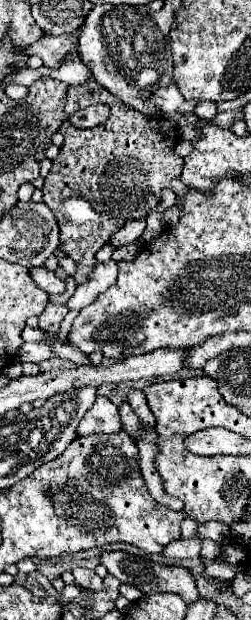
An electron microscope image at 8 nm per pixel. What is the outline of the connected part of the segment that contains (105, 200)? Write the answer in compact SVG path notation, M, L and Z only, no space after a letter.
M90 79L86 85L70 87L68 89L68 101L66 101L66 115L70 117L78 109L84 109L88 105L104 103L110 107L110 117L106 123L96 125L92 129L78 129L68 119L62 123L60 133L64 135L64 147L60 149L58 159L54 159L52 171L46 175L44 185L44 203L52 209L56 215L58 227L60 227L60 249L72 257L80 265L94 267L96 265L96 253L104 243L110 239L112 233L116 233L126 221L142 219L150 215L156 205L162 199L162 191L172 187L172 179L182 173L184 159L174 155L174 147L180 141L176 125L172 121L146 117L130 107L126 107L118 97L110 95L106 89L102 89L94 79Z

